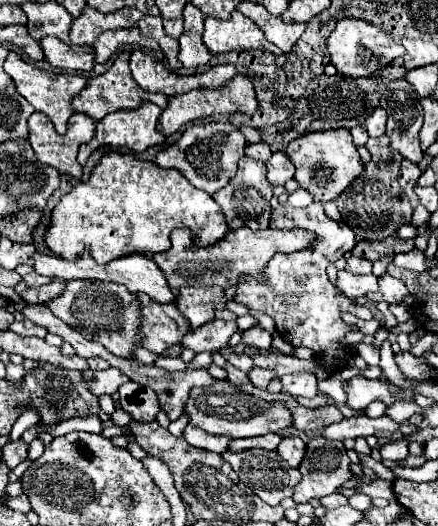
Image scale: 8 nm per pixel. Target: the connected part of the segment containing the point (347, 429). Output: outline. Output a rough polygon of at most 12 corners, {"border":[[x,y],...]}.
{"border":[[367,415],[323,427],[327,439],[357,439],[377,431],[397,431],[389,417]]}

